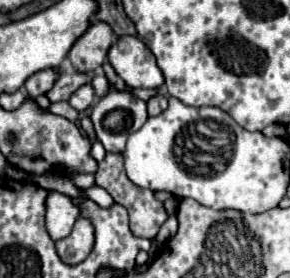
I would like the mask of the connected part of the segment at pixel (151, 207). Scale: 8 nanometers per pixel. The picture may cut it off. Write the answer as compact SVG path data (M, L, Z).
M107 153L105 159L97 165L97 171L95 171L95 183L99 187L103 187L113 199L115 203L123 205L129 213L129 223L131 223L131 231L137 235L137 237L147 237L147 239L153 239L159 231L159 227L169 219L169 213L163 205L163 201L159 201L155 197L153 191L147 191L147 189L141 189L141 187L135 187L135 183L131 183L123 171L123 155L115 155L115 153Z

